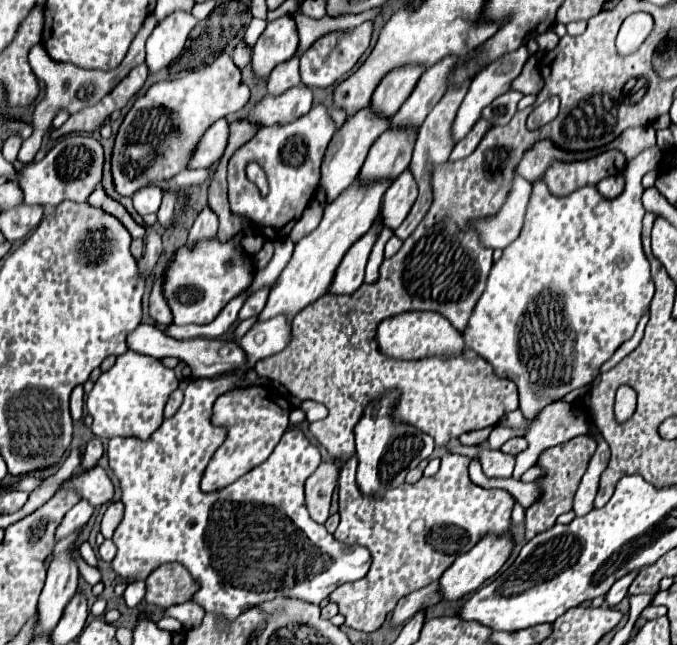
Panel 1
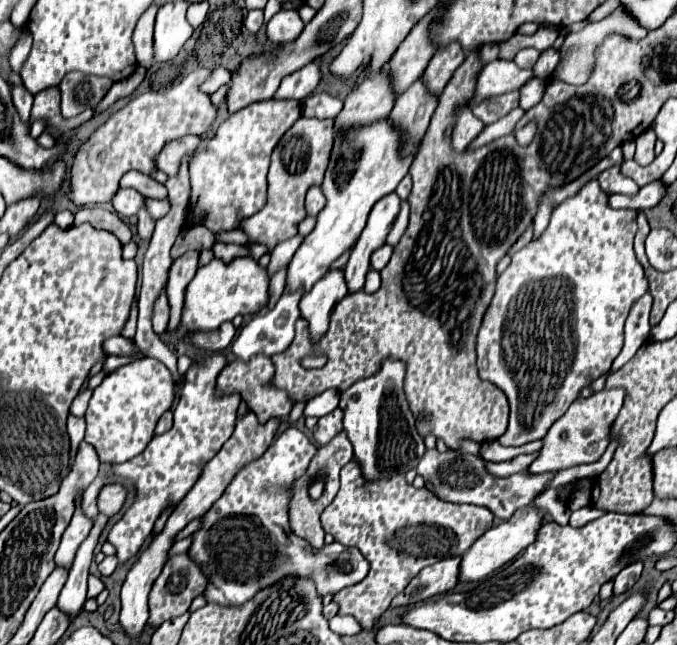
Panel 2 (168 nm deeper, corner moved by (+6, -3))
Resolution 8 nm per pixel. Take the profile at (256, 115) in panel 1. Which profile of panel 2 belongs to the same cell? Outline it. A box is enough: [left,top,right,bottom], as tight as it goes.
[188,99,302,233]

